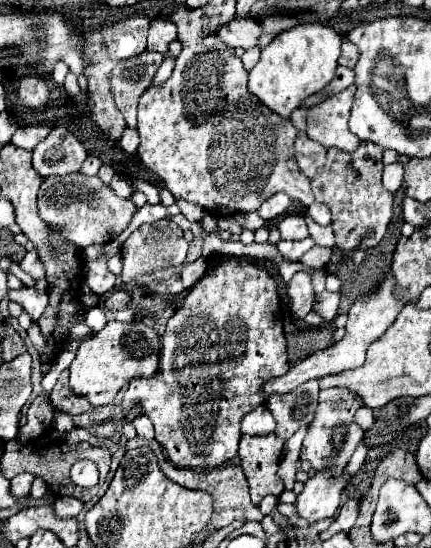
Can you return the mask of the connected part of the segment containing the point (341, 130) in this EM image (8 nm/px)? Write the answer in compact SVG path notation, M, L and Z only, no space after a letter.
M355 85L329 97L317 107L309 109L307 135L325 147L337 147L343 151L355 151L361 141L347 129L347 107L355 95Z

